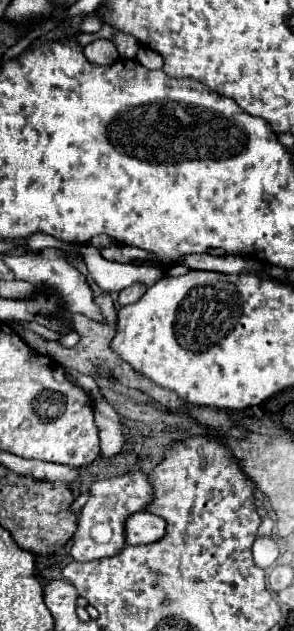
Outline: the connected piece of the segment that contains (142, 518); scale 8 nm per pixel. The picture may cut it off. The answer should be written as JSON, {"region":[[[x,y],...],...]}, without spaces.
{"region":[[[137,512],[127,524],[127,544],[153,544],[165,536],[165,520],[151,512]]]}

